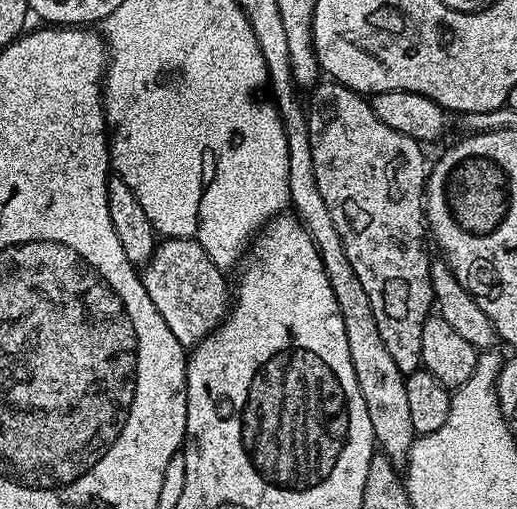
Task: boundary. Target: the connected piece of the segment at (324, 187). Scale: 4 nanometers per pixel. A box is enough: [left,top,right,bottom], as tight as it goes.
[307,80,435,375]

